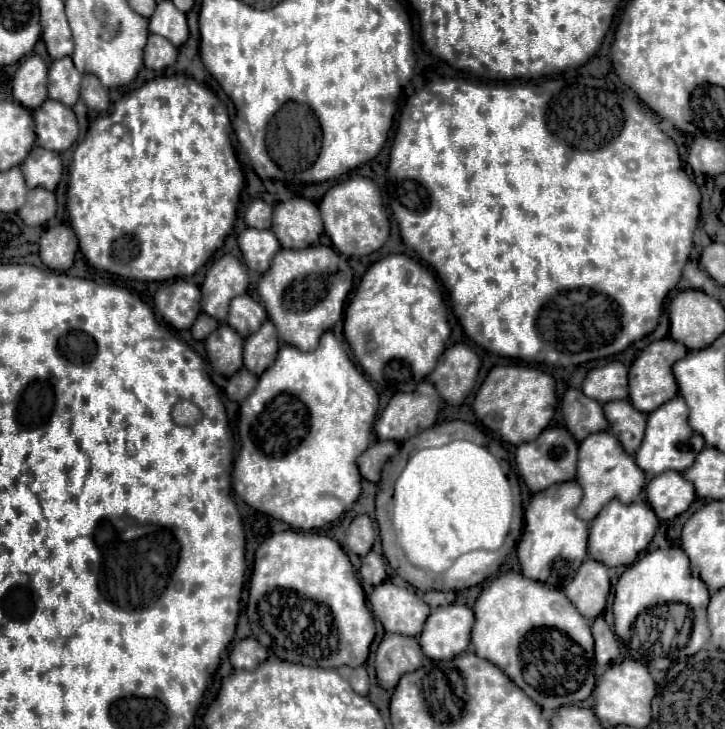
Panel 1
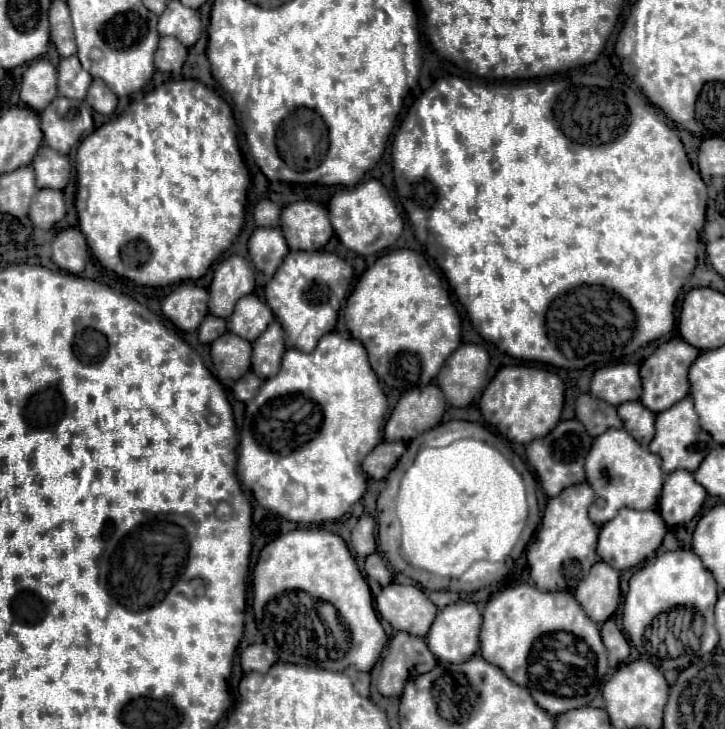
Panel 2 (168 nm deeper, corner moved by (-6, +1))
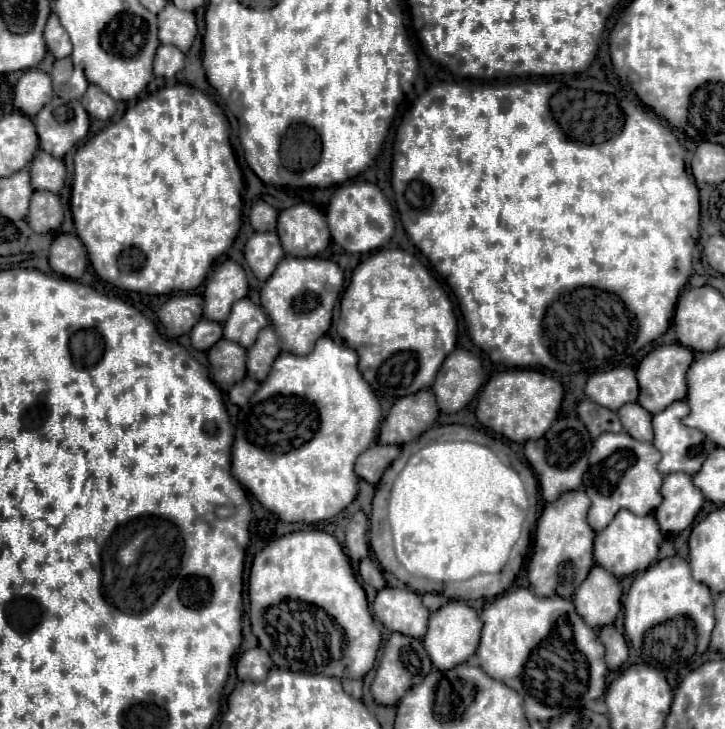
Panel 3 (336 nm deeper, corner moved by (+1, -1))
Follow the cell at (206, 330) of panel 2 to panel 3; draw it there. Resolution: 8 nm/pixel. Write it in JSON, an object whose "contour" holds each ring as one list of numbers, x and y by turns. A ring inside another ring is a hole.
{"contour":[[202,318,190,332,190,338,194,350,208,350,210,346,214,346,214,342,222,338,222,324]]}

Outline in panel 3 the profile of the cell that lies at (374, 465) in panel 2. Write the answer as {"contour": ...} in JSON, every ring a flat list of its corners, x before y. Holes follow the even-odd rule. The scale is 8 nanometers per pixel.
{"contour":[[372,444,366,452,362,452,354,464,354,472,370,484,376,484,386,470,386,466,400,454,398,446,382,446]]}

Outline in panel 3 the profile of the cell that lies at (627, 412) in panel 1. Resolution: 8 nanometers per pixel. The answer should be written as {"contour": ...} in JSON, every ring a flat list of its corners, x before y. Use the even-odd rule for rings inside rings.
{"contour":[[626,404,618,410,618,418,624,426,624,430,632,436,638,438,640,442,652,442,654,434,652,434,652,414,642,410,642,406,634,404]]}

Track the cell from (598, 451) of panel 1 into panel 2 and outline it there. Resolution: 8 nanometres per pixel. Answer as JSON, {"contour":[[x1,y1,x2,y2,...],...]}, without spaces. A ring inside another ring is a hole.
{"contour":[[609,428,607,432,603,432,593,440,593,448,585,458,585,474,587,474,589,486,597,496,597,502,589,508,589,518,597,526,603,526,605,522,609,522,623,506,635,508,635,510,653,508,657,504,661,486,663,486,661,458,645,450,623,428,619,430]]}

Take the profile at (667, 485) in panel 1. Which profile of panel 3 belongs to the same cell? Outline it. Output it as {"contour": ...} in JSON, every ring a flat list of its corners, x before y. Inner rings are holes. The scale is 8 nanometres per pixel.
{"contour":[[668,474,662,484,664,502,656,508,656,520,662,532,686,530,704,504,704,494,692,484,688,474]]}

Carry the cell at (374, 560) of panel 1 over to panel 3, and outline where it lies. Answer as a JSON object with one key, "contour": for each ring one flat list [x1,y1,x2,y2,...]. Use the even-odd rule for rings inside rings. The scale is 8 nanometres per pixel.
{"contour":[[366,558,366,560,362,560,360,562,360,576,362,576,362,580,366,582,366,584,370,584,374,590,382,590,384,586,386,586,386,580,384,580,384,576,382,576,382,572,374,566,374,562,370,560,370,558]]}

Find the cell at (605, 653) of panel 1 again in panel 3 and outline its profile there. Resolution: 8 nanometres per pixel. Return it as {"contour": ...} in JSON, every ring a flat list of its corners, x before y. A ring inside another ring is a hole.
{"contour":[[604,626,600,630,600,642,606,648,606,664,610,670,618,670,628,658,628,644,624,636,614,626]]}

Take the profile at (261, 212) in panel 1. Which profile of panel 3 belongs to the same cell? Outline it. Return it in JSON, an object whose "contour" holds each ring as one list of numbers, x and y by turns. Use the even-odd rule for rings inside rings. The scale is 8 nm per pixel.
{"contour":[[258,200,250,210,250,224,256,232,266,232,266,230,274,232,276,220,278,220,278,210,262,200]]}

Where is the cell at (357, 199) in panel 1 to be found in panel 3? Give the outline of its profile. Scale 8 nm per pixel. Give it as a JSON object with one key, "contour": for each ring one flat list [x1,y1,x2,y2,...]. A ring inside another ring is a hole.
{"contour":[[352,182,340,186,328,204,328,226,332,240,350,254,364,254,382,248,394,234,394,222,390,218,392,208,382,190,370,182]]}

